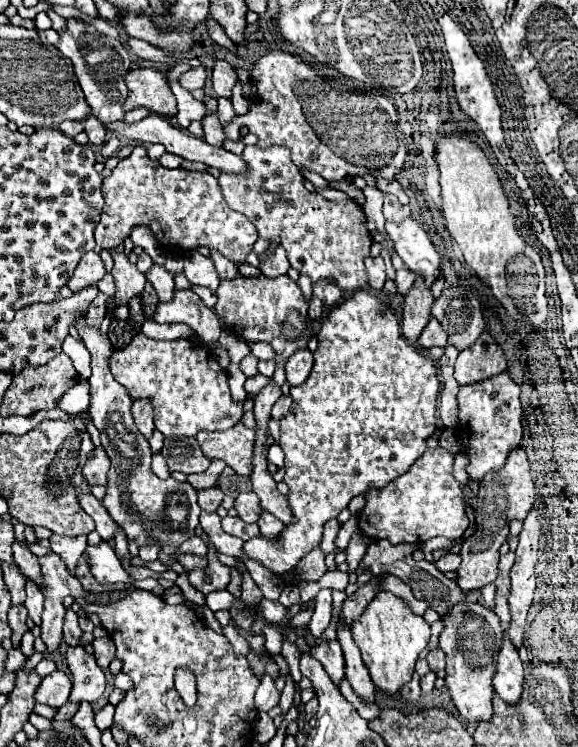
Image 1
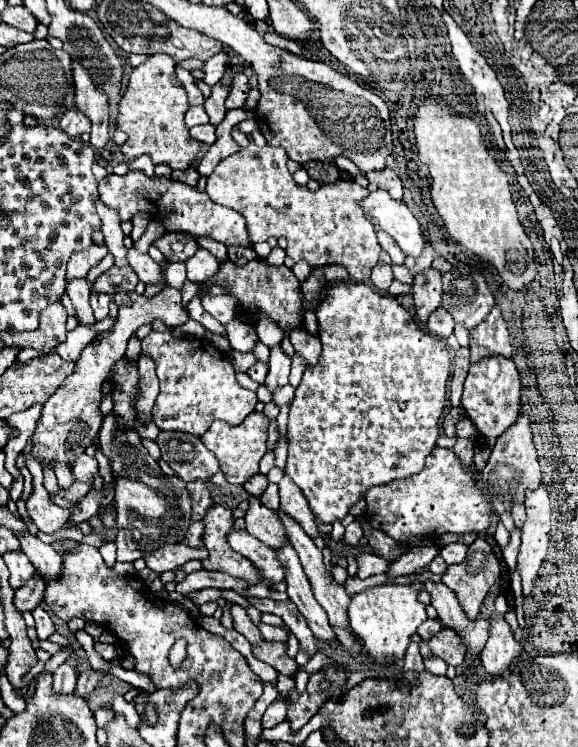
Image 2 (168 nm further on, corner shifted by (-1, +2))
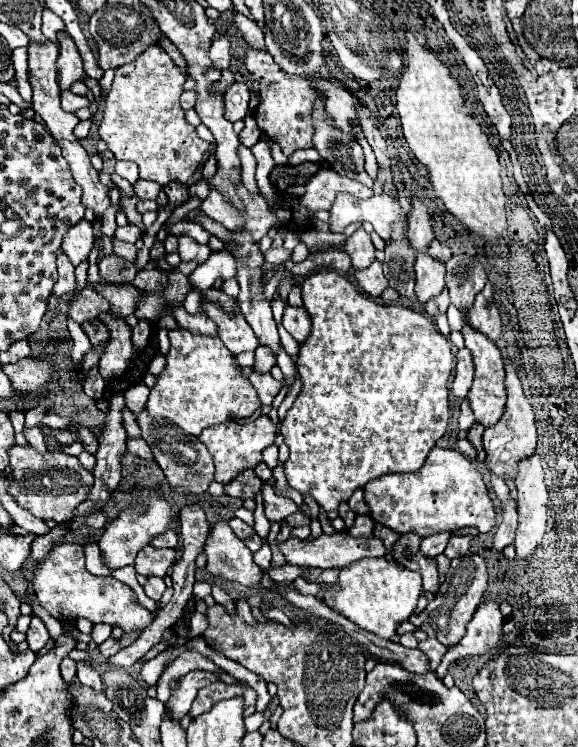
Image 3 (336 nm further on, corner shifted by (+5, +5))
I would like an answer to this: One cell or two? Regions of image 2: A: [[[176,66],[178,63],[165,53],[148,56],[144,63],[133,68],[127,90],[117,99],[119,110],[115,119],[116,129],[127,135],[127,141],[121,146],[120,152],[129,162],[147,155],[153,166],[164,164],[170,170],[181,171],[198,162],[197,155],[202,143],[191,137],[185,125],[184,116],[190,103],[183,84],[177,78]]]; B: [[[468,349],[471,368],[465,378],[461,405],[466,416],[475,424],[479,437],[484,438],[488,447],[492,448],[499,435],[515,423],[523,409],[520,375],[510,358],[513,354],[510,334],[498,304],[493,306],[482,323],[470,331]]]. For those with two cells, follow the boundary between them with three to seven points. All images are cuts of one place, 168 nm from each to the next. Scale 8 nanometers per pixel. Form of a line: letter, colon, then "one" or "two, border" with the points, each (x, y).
A: one
B: two, border (509, 358), (500, 354), (492, 354), (483, 356), (471, 364)

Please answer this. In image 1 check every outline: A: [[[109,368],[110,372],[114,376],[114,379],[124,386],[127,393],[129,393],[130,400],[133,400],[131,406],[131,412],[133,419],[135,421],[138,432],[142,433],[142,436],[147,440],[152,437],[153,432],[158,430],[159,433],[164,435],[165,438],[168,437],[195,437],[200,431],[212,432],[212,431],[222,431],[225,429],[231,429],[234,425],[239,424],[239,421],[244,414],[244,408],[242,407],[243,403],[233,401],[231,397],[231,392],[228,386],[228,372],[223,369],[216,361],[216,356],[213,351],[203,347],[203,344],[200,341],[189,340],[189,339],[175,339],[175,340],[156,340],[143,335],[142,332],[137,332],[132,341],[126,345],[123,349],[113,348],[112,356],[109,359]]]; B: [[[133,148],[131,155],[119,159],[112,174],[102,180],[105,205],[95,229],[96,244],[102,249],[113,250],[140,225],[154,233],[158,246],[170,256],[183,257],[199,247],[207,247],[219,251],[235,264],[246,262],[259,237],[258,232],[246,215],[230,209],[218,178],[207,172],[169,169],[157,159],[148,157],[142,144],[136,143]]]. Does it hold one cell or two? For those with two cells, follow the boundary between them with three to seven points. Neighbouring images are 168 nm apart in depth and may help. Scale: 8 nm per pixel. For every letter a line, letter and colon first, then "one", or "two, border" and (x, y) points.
A: two, border (133, 400), (138, 397), (146, 397), (149, 400), (152, 406), (152, 420), (155, 429)
B: one

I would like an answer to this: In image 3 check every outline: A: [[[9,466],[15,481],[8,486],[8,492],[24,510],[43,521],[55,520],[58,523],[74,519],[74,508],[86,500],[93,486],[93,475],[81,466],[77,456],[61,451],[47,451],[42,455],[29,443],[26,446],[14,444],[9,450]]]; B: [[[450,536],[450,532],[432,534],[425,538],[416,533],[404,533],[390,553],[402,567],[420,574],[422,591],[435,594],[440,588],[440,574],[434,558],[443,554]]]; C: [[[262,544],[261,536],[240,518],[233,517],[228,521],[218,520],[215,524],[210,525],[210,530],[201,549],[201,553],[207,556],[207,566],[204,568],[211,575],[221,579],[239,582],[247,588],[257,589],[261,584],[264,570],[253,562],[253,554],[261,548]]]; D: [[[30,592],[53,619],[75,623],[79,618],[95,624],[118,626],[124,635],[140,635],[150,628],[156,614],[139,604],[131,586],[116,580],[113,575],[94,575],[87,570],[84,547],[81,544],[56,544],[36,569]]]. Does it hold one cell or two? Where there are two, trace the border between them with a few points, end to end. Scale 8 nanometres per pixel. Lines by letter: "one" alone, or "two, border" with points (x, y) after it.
A: one
B: two, border (422, 538), (418, 550), (423, 555), (433, 558)
C: two, border (228, 521), (230, 529), (253, 552)
D: one

